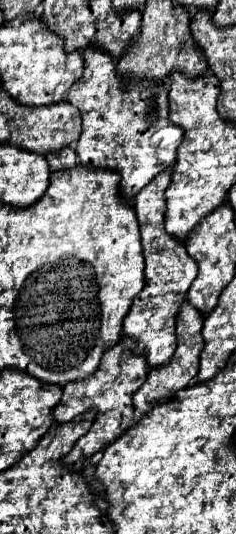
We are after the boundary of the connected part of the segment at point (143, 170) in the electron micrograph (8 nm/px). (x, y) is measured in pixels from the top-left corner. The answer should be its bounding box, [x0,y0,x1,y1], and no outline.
[67,49,183,201]

